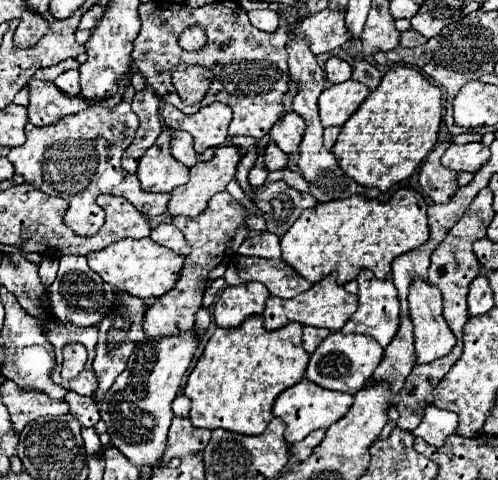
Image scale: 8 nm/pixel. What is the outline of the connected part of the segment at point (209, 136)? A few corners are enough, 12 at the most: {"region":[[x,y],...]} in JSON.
{"region":[[165,103],[167,127],[193,135],[195,151],[225,143],[233,113],[223,103],[185,115]]}

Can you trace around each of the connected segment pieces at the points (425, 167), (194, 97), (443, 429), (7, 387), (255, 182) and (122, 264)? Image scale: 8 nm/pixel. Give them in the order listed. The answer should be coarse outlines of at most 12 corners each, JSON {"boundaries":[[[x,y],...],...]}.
{"boundaries":[[[435,145],[419,169],[419,185],[433,203],[449,203],[457,173],[441,165],[449,147]],[[179,65],[173,85],[185,103],[197,103],[213,75],[203,67]],[[429,405],[413,435],[433,447],[457,435],[457,415]],[[13,381],[1,395],[17,433],[37,417],[65,415],[65,401],[23,391]],[[259,155],[249,171],[251,187],[261,187],[269,171]],[[121,239],[89,267],[115,289],[155,299],[173,289],[183,255]]]}

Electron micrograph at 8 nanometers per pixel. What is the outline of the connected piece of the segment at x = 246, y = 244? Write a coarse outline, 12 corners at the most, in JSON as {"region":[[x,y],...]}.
{"region":[[263,231],[247,237],[239,255],[281,259],[279,237]]}

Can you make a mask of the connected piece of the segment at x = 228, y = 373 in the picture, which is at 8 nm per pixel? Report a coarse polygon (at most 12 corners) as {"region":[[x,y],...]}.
{"region":[[217,327],[183,389],[193,427],[263,433],[303,327]]}

